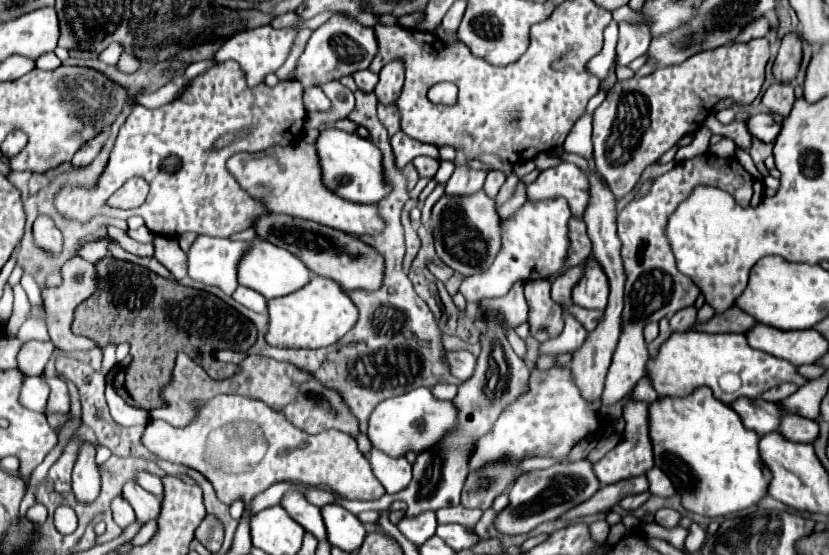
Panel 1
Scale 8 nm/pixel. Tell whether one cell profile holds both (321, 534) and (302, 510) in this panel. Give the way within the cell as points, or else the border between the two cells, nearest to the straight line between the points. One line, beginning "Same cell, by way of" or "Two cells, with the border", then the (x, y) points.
Same cell, by way of (313, 522)

